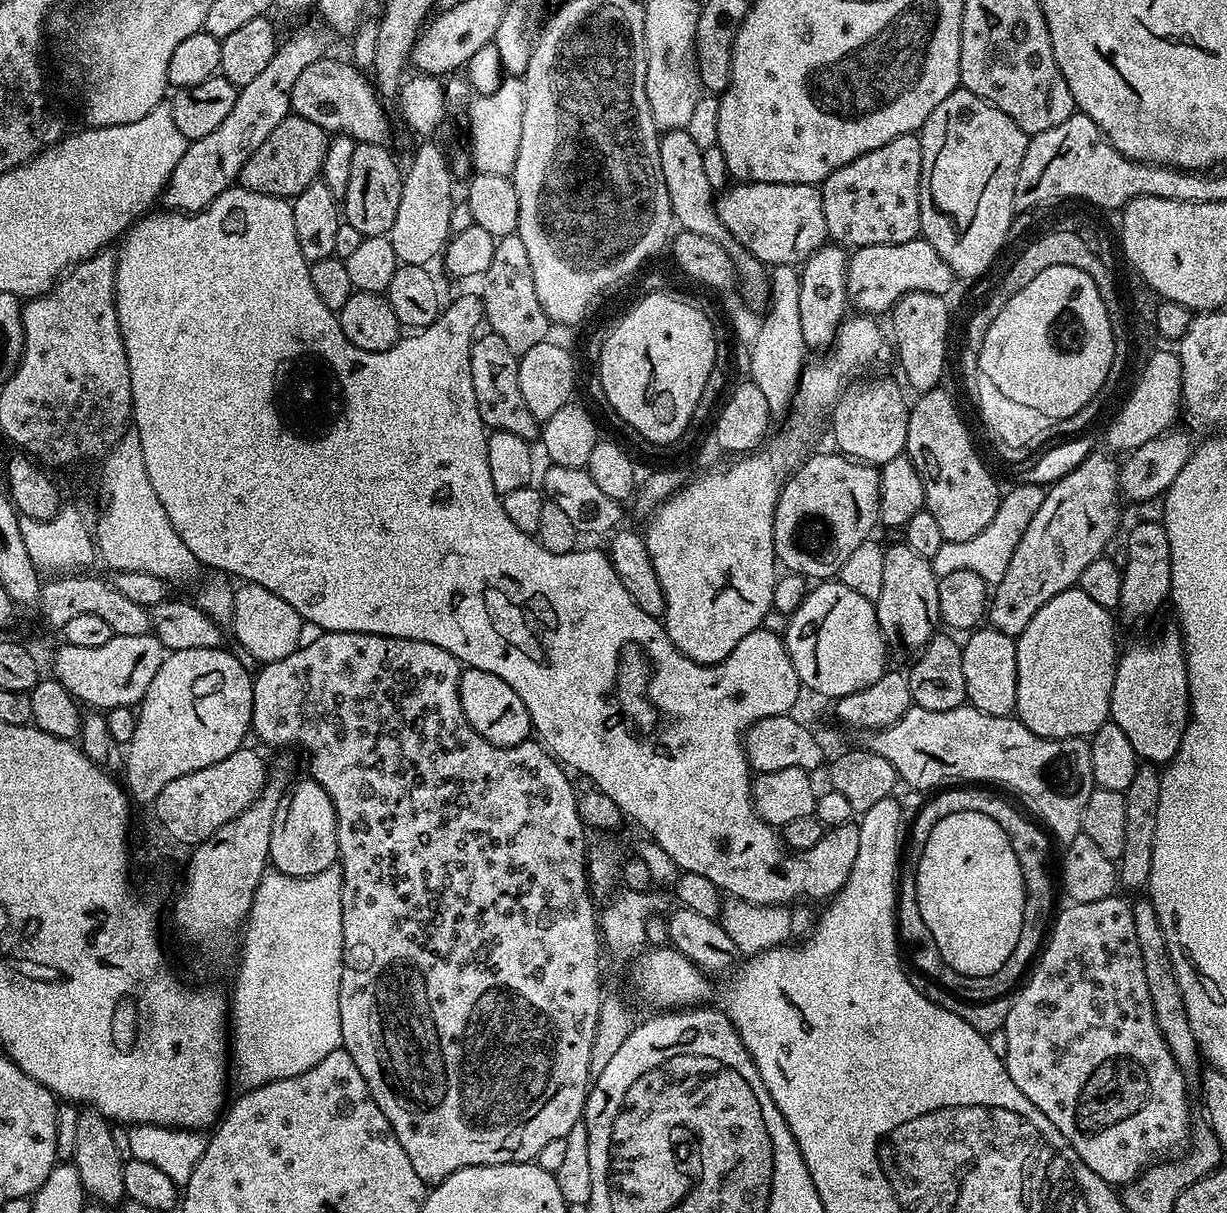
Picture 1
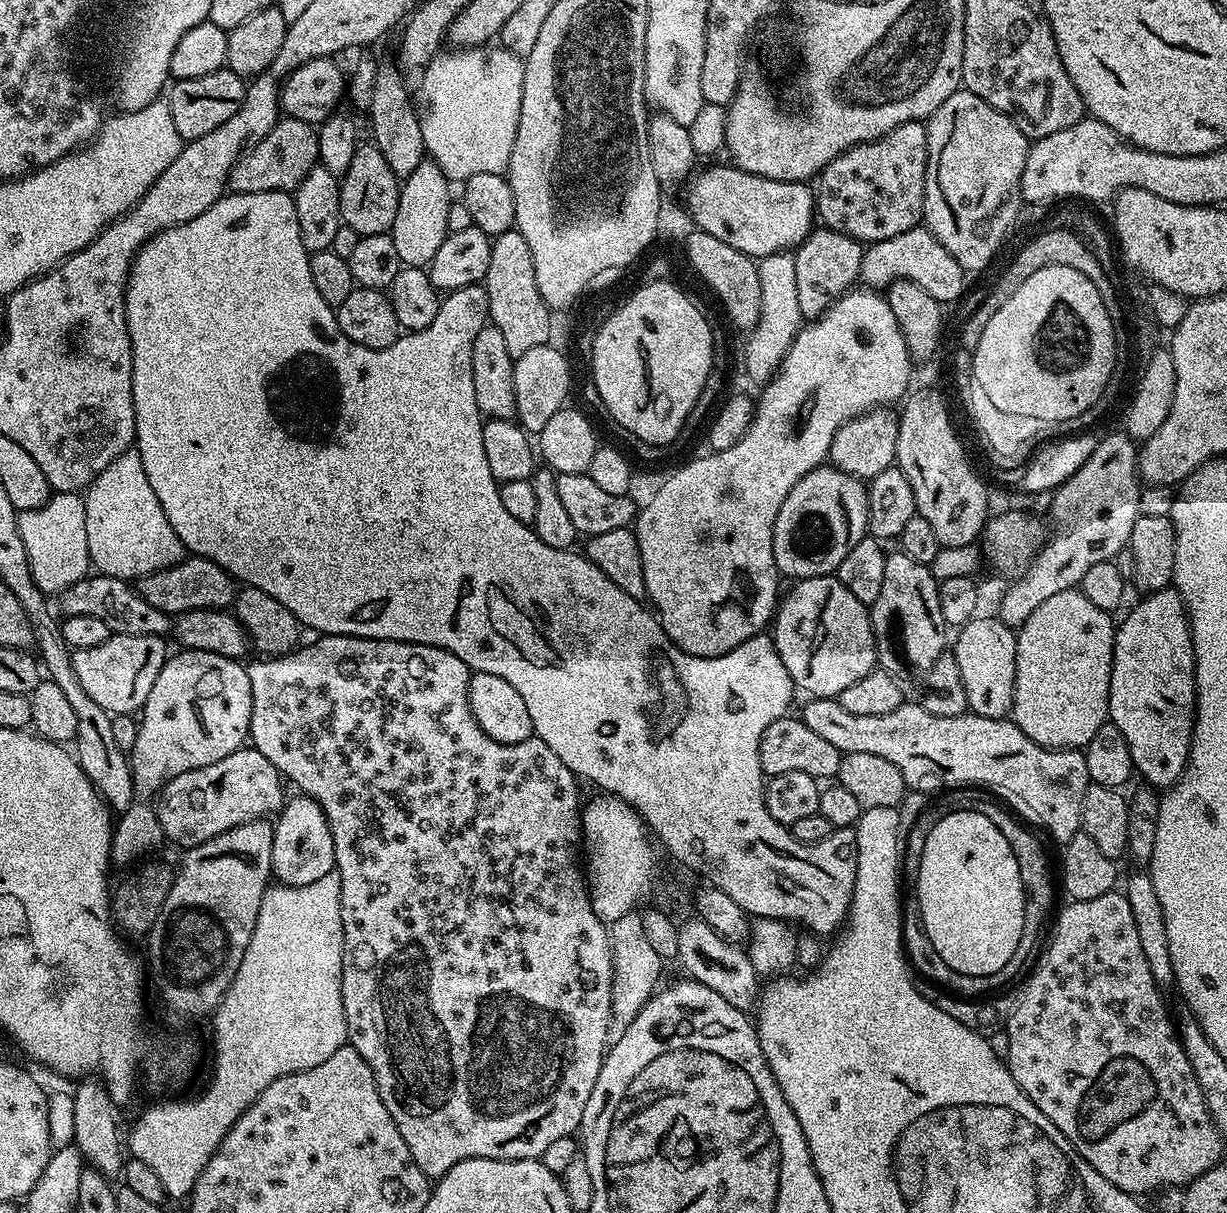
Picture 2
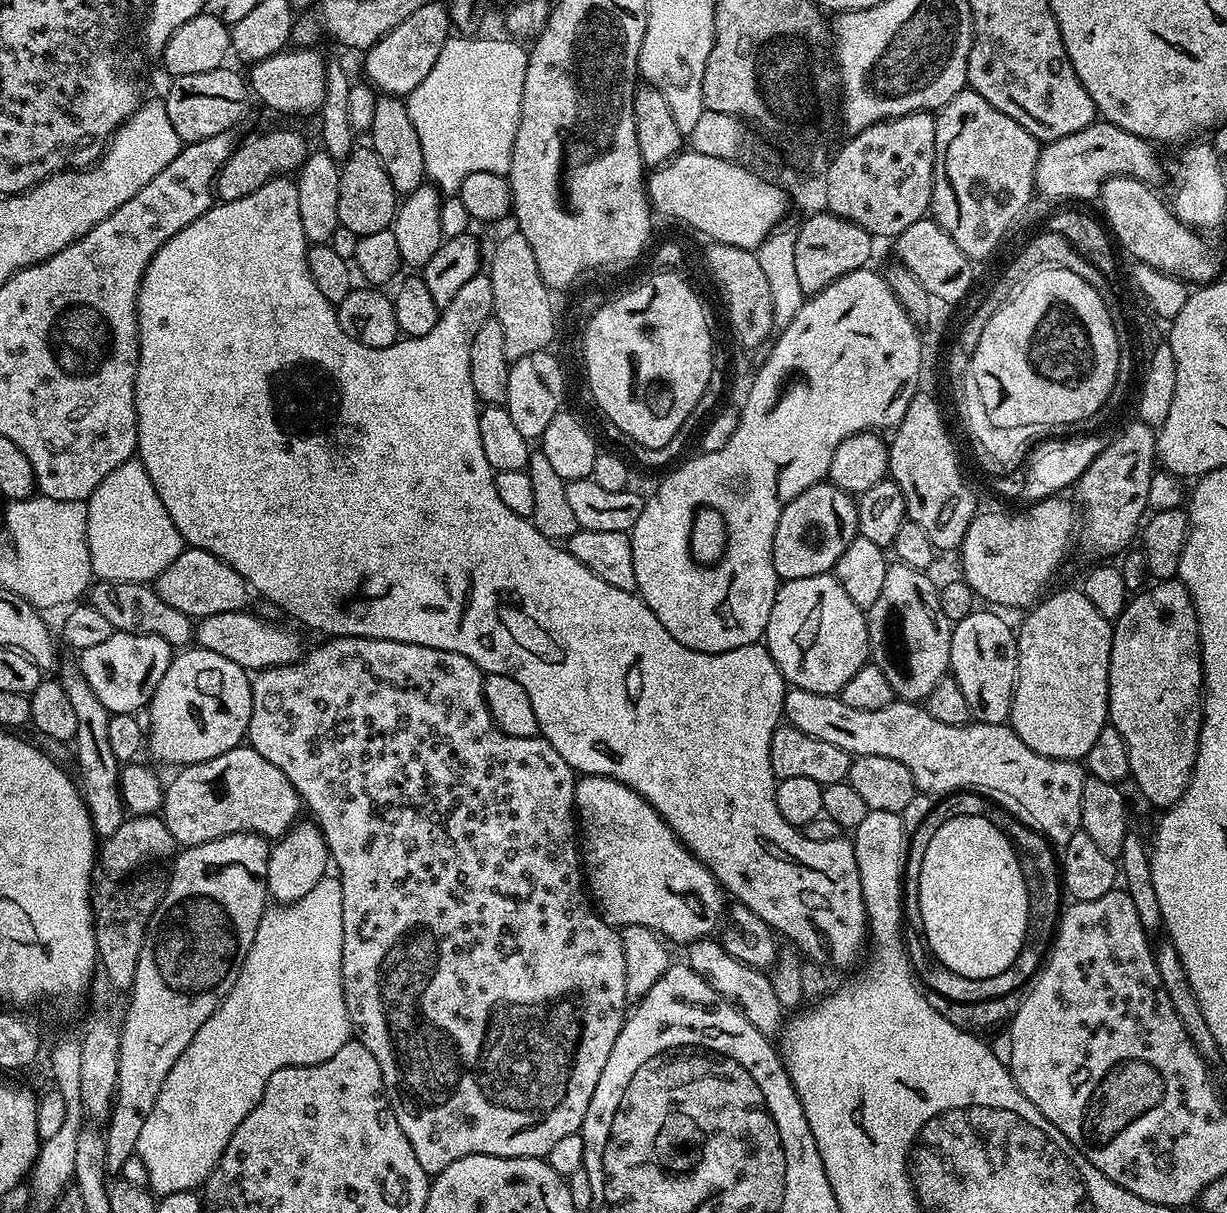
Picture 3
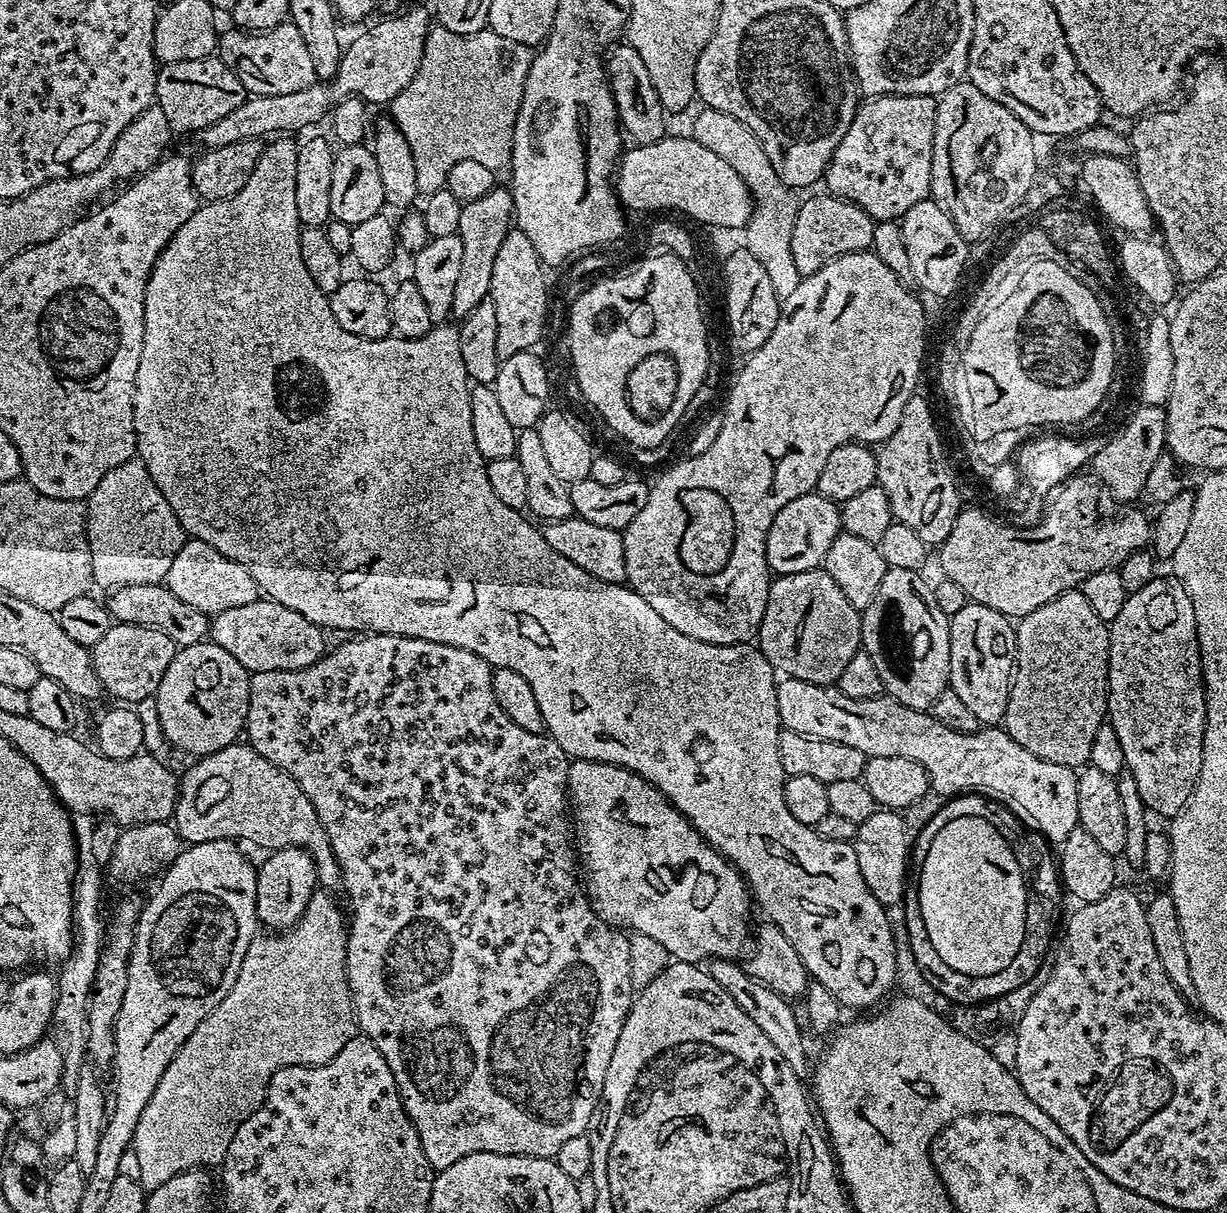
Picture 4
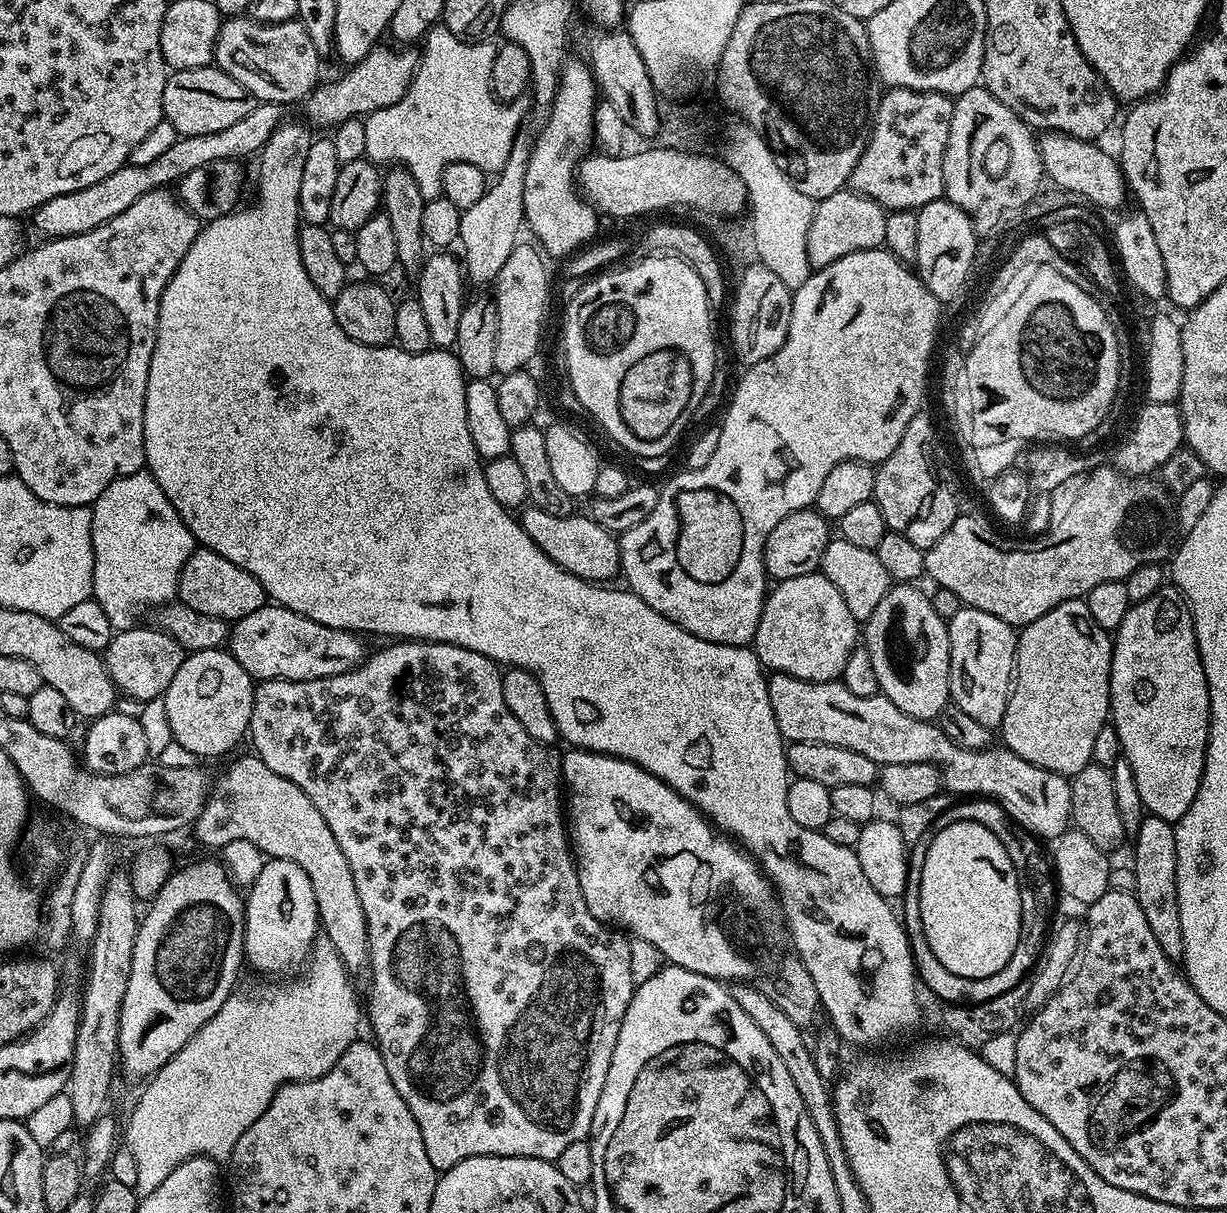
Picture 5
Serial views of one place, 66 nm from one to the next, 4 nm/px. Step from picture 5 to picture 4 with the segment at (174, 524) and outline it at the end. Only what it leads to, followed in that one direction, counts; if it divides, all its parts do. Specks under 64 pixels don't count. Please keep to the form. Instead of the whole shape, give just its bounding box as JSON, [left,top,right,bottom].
[86,458,185,590]

